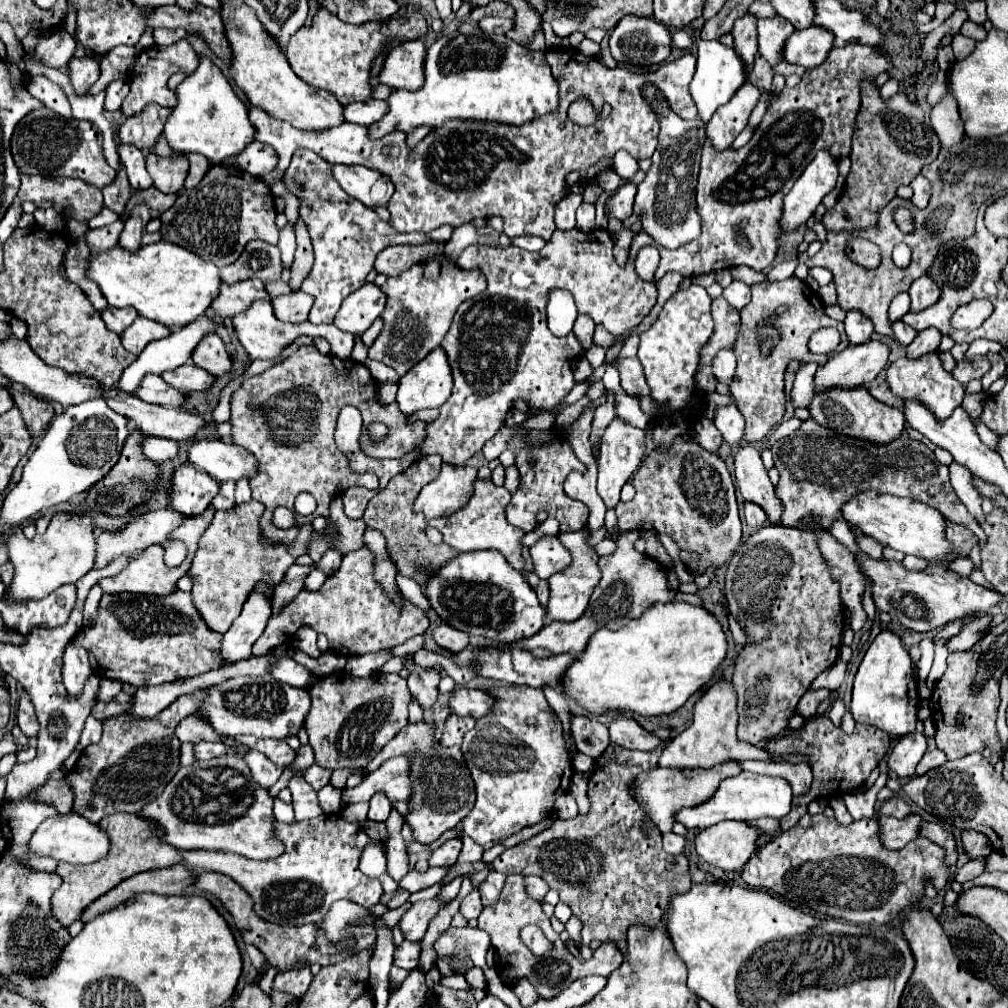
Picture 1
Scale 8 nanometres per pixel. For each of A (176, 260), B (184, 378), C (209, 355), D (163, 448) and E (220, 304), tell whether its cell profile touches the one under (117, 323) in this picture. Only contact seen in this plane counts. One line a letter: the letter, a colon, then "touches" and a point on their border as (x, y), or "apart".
A: touches (126, 306)
B: apart
C: apart
D: apart
E: apart

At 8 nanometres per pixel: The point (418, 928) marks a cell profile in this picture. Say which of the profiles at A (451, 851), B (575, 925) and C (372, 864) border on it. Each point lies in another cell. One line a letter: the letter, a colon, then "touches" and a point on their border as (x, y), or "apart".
A: apart
B: apart
C: apart

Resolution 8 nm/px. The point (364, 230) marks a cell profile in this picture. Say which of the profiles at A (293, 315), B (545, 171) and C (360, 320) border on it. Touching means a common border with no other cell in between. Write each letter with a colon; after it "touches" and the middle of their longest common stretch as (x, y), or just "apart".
A: touches (313, 302)
B: touches (311, 151)
C: touches (344, 299)

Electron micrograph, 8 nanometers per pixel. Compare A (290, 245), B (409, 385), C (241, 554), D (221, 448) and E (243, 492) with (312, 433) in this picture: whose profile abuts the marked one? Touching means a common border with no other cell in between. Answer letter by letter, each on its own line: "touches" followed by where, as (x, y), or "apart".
A: apart
B: touches (400, 409)
C: touches (261, 528)
D: touches (253, 455)
E: touches (250, 489)

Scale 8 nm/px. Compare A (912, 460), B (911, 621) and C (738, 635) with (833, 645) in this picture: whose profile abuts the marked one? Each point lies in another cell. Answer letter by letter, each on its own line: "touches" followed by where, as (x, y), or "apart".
A: touches (794, 526)
B: apart
C: touches (742, 630)

